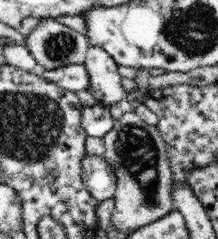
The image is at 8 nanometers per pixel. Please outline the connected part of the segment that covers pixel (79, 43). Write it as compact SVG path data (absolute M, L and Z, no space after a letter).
M43 18L27 36L25 46L35 57L38 69L83 65L90 45L87 37L55 19Z

